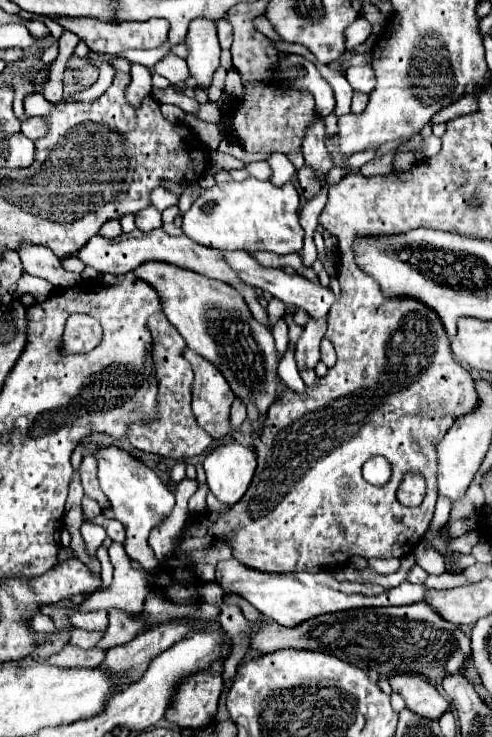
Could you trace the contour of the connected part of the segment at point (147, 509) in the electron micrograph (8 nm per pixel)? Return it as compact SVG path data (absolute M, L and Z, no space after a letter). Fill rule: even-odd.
M100 447L96 453L98 459L98 479L104 495L110 499L114 519L120 521L128 531L128 545L126 553L128 557L136 561L144 561L144 567L148 571L154 569L154 553L148 547L148 535L154 527L162 525L168 513L172 513L176 499L172 491L166 487L166 483L142 461L132 457L128 451L118 447Z

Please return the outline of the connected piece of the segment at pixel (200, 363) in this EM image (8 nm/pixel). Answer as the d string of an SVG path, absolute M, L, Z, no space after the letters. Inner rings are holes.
M184 349L184 357L194 369L192 411L196 423L212 439L220 441L230 431L230 405L236 397L212 363L200 359L200 355L190 349Z

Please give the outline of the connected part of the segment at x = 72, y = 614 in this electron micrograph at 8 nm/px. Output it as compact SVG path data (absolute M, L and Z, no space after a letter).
M66 609L68 619L74 627L86 629L86 631L106 631L108 627L108 613L106 611L92 611L84 613L78 609Z

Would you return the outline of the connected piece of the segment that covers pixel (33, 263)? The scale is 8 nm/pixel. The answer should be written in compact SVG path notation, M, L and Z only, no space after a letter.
M22 243L22 247L18 249L18 255L22 259L22 265L24 265L26 273L42 277L58 289L66 289L66 287L78 285L82 281L82 277L78 273L66 271L62 267L60 259L48 247Z

